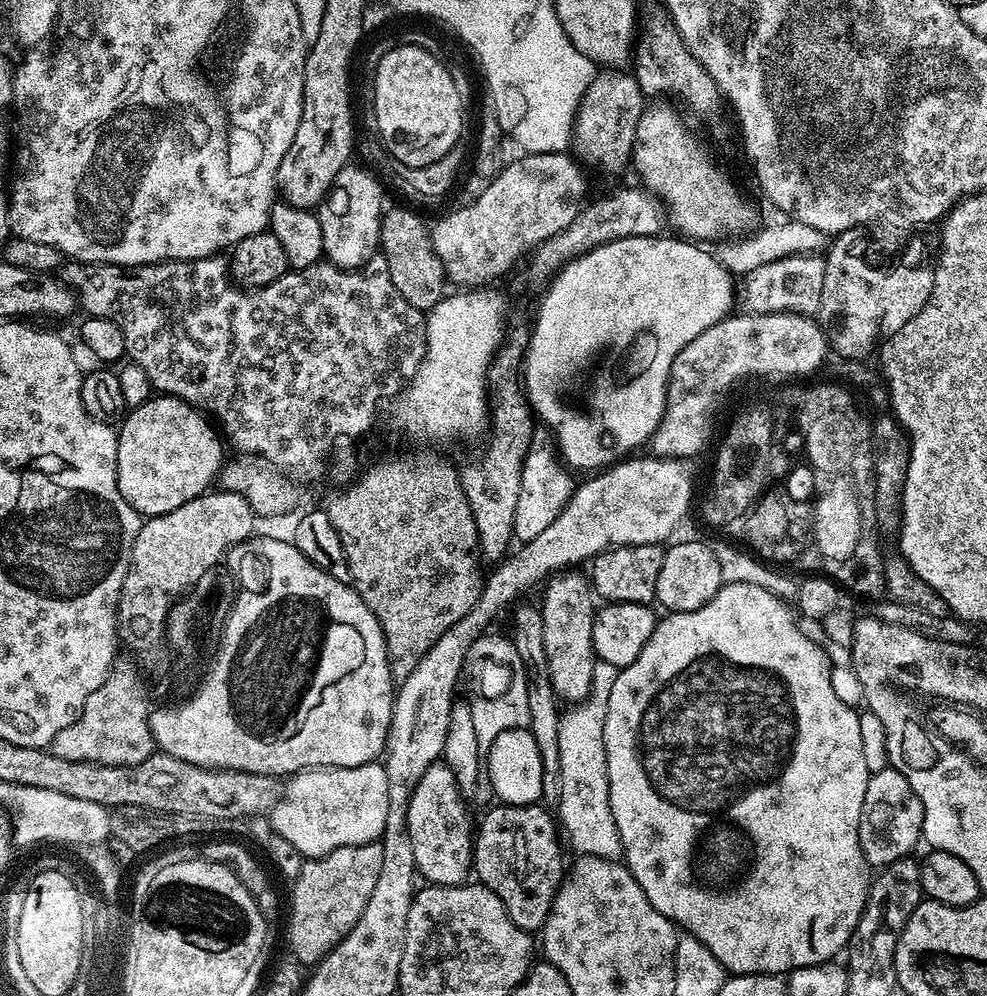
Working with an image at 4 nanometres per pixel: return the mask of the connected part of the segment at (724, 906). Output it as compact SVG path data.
M746 582L725 583L706 602L706 606L698 606L693 612L668 612L664 617L657 619L654 634L646 646L642 646L642 654L630 666L619 669L614 678L614 690L610 690L610 702L606 710L604 723L604 745L606 746L606 766L608 767L608 785L610 786L610 810L614 814L614 822L618 826L620 843L622 845L622 860L634 874L638 886L650 898L654 910L658 910L667 920L679 926L687 935L697 936L703 944L718 958L718 962L732 974L745 972L771 972L773 974L787 974L794 968L805 968L815 964L827 964L836 955L843 953L848 946L848 939L852 931L858 926L858 918L862 914L864 904L868 901L870 887L870 869L866 858L862 854L862 846L858 842L858 822L862 814L862 798L866 798L866 786L870 775L868 756L864 753L864 732L860 729L860 720L850 705L844 704L842 697L836 693L832 685L832 672L828 669L828 656L796 625L797 617L792 617L793 609L784 600L774 593L768 592L762 586L750 585Z

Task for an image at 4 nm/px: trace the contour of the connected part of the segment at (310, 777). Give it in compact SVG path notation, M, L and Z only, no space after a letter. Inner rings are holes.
M373 762L353 768L306 768L303 772L291 773L286 783L282 795L270 809L271 831L290 842L304 858L328 855L339 847L368 844L383 837L388 809L388 783L383 763Z

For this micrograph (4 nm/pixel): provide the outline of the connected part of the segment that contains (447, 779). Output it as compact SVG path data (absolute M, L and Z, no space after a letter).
M442 762L431 764L412 791L408 803L408 829L410 830L410 846L414 846L414 862L416 871L425 876L428 884L445 884L454 886L465 883L474 868L474 826L468 822L468 810L464 806L465 797L454 782L454 774Z

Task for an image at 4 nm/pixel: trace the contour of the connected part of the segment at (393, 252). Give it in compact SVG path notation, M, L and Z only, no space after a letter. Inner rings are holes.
M392 208L383 213L380 218L379 251L390 266L390 279L398 286L398 294L425 314L432 311L438 302L446 295L446 277L440 260L432 248L432 238L429 225L416 212L408 208Z

